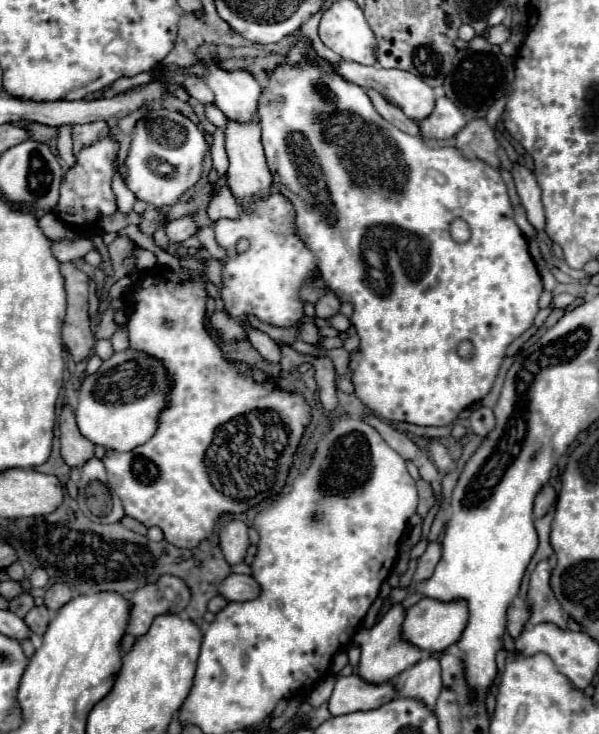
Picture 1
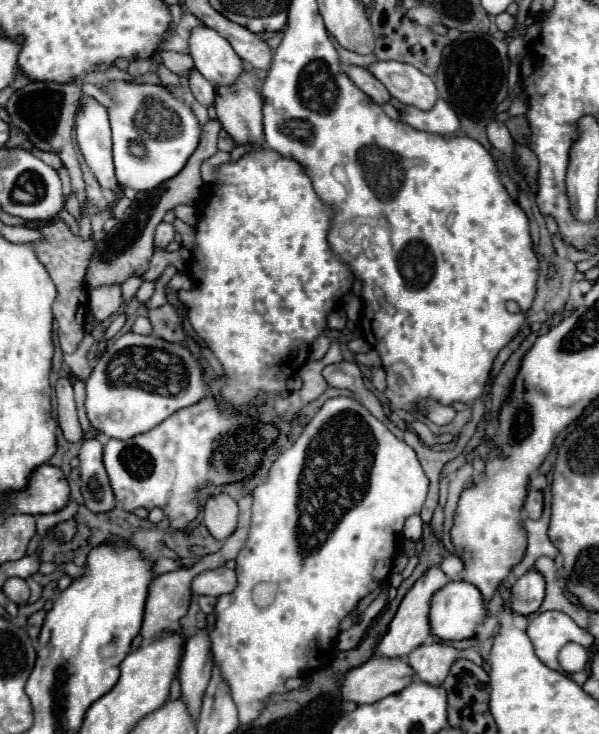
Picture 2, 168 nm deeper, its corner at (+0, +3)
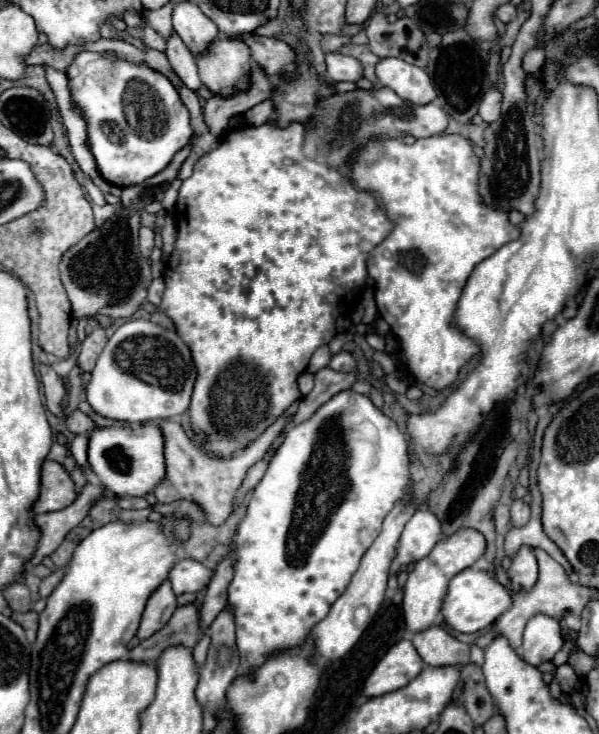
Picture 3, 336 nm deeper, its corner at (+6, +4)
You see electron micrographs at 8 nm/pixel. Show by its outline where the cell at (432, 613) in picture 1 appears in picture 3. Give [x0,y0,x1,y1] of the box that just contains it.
[441,569,511,633]

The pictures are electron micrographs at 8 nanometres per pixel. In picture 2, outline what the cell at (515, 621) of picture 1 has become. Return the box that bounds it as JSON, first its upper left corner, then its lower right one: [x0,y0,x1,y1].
[511,570,545,614]

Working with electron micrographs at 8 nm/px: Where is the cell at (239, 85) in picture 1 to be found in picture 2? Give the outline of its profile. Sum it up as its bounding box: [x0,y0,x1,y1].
[189,26,243,86]

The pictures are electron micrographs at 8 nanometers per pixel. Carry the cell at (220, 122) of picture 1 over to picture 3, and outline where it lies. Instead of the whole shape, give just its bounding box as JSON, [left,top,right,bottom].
[167,33,203,91]

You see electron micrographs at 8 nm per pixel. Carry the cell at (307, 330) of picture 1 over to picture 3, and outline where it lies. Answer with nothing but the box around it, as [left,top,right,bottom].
[307,345,331,373]

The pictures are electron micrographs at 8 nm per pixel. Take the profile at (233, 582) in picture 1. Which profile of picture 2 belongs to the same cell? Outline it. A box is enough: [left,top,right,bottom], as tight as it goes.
[191,566,237,596]

